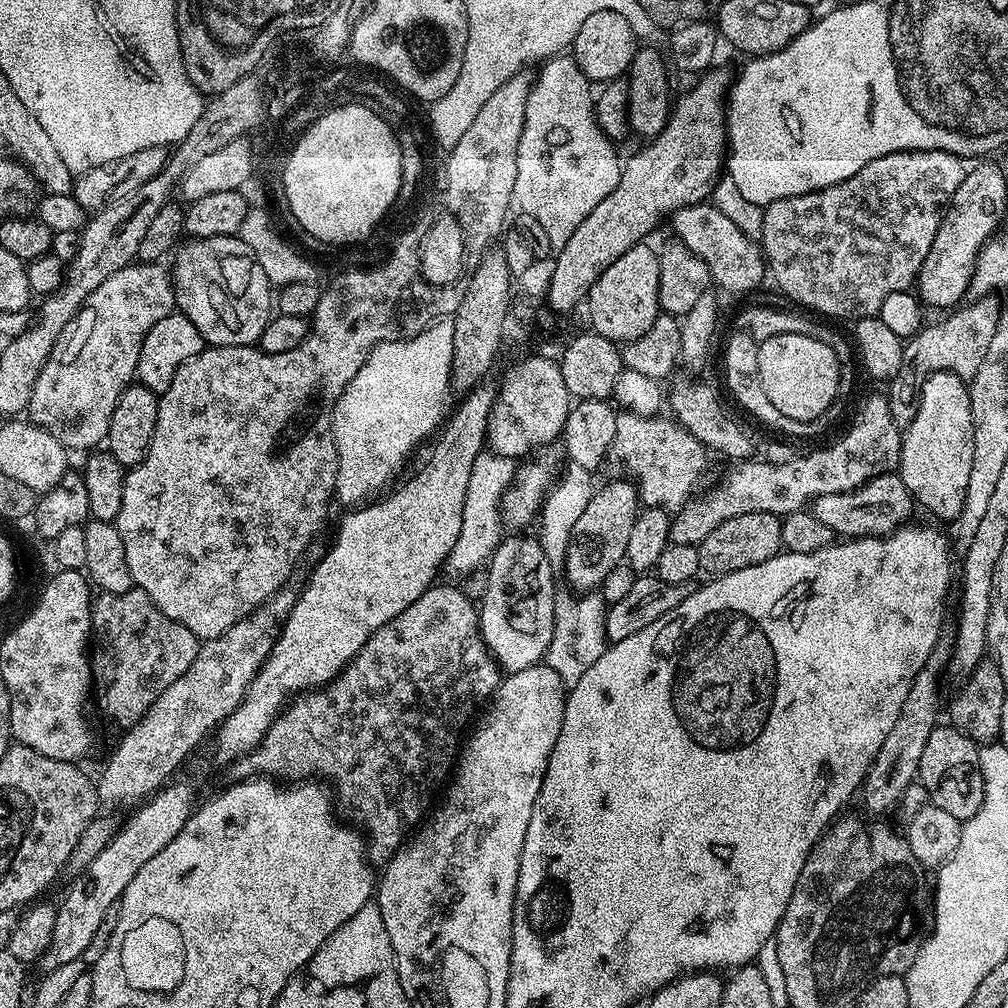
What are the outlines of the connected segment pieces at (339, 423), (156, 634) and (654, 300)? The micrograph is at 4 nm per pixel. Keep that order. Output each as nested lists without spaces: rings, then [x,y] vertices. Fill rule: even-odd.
[[[437,320],[435,324],[428,325],[423,332],[408,340],[387,340],[386,344],[388,352],[371,352],[368,355],[362,370],[354,374],[350,386],[346,386],[344,393],[338,397],[332,411],[331,436],[336,443],[338,462],[334,496],[337,501],[352,504],[348,506],[363,505],[377,494],[383,493],[389,487],[387,484],[391,482],[392,475],[411,454],[412,448],[418,447],[428,435],[431,437],[443,425],[450,412],[448,395],[452,396],[454,392],[451,384],[454,354],[452,320]]]
[[[133,586],[128,592],[114,594],[113,592],[100,592],[90,604],[90,632],[100,643],[100,648],[104,653],[100,660],[104,664],[96,664],[94,668],[94,692],[100,695],[100,708],[104,711],[104,716],[108,720],[113,720],[116,724],[121,724],[124,730],[132,727],[143,718],[150,710],[150,706],[160,697],[172,682],[178,682],[186,670],[190,670],[190,662],[198,654],[201,641],[196,639],[186,626],[166,618],[154,602],[141,588]]]
[[[647,243],[636,244],[622,258],[610,262],[594,282],[586,297],[586,309],[592,319],[591,331],[615,342],[641,338],[656,316],[661,314],[658,302],[658,252]]]

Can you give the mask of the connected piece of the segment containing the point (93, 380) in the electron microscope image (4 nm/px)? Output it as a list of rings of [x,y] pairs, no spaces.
[[[133,262],[118,270],[118,274],[110,274],[110,278],[106,278],[106,282],[98,286],[98,290],[84,299],[84,305],[76,312],[76,317],[62,330],[60,340],[48,356],[46,366],[42,366],[28,403],[27,415],[31,423],[45,428],[69,450],[92,450],[103,445],[108,438],[108,427],[115,404],[133,383],[138,354],[142,354],[142,342],[146,342],[150,326],[162,322],[162,318],[170,315],[175,308],[176,295],[172,289],[172,277],[163,263]]]

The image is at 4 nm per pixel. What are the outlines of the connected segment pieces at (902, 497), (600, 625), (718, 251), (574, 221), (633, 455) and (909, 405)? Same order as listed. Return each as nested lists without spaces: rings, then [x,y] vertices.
[[[887,472],[870,478],[862,486],[842,494],[826,494],[812,501],[810,511],[840,538],[861,536],[888,536],[897,528],[909,523],[908,516],[914,509],[912,495],[906,490],[902,478],[896,472]]]
[[[599,594],[557,595],[554,606],[554,634],[550,638],[550,646],[546,650],[543,663],[551,670],[556,670],[566,686],[574,685],[598,658],[602,658],[606,647],[604,634],[604,613],[606,603]]]
[[[705,202],[683,207],[682,210],[672,213],[670,223],[675,239],[706,262],[708,272],[716,286],[719,285],[734,294],[742,294],[758,287],[762,276],[765,277],[766,264],[759,243],[739,230],[715,204]]]
[[[561,54],[543,61],[544,68],[534,76],[532,89],[526,98],[526,116],[524,129],[518,142],[516,151],[516,181],[514,182],[514,196],[520,206],[520,212],[530,214],[538,218],[538,226],[546,230],[546,238],[549,245],[559,246],[567,242],[570,234],[618,186],[620,170],[622,167],[621,157],[616,157],[613,141],[609,140],[600,127],[596,125],[594,111],[594,96],[588,88],[590,81],[587,80],[571,55]]]
[[[621,411],[616,417],[614,442],[611,459],[620,463],[620,468],[631,483],[638,486],[638,500],[641,505],[672,514],[693,499],[696,483],[700,480],[700,471],[710,459],[702,442],[694,438],[677,424],[675,419],[663,420],[657,414],[642,417],[630,411]]]
[[[989,294],[973,299],[973,304],[965,303],[949,311],[945,315],[948,317],[941,324],[921,327],[905,343],[902,363],[886,389],[891,416],[896,424],[906,426],[912,420],[916,413],[920,388],[926,377],[936,372],[953,372],[965,382],[971,381],[972,376],[978,372],[978,366],[981,365],[998,328],[1002,304],[1000,300],[996,301],[996,298],[995,295]]]

